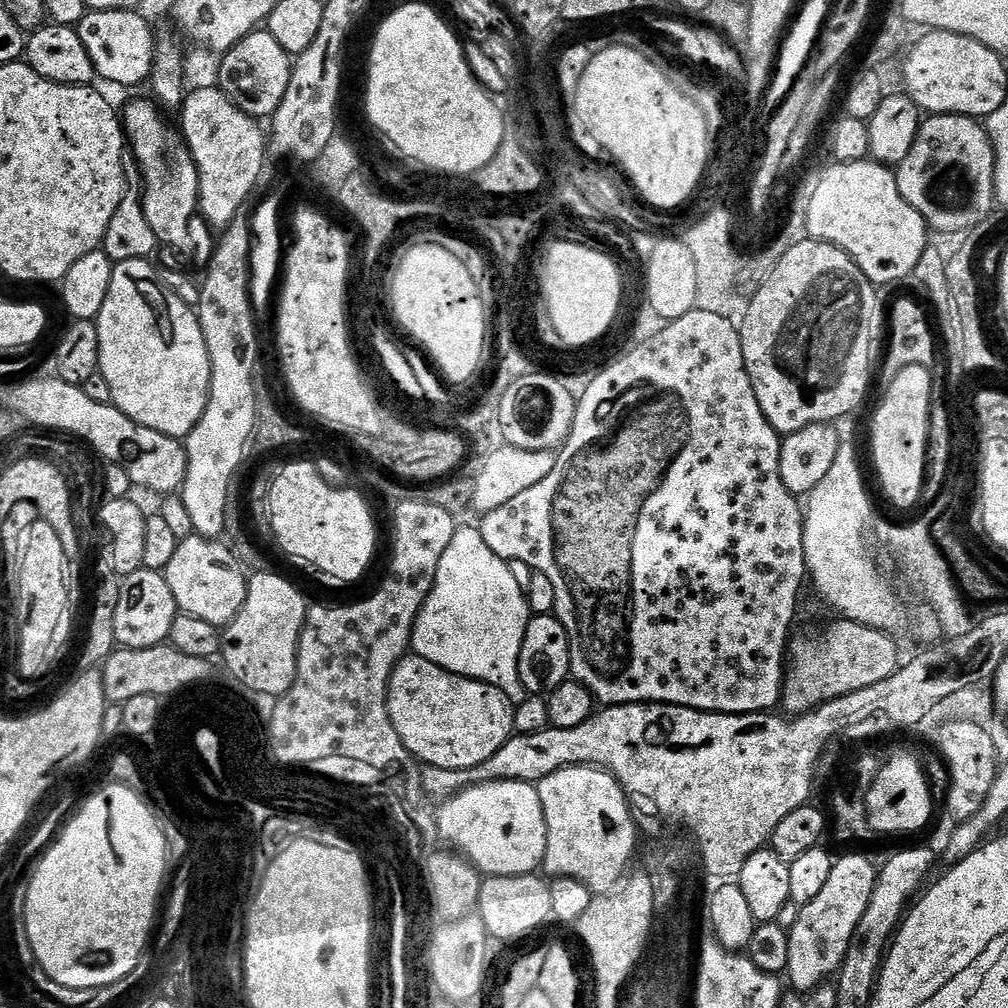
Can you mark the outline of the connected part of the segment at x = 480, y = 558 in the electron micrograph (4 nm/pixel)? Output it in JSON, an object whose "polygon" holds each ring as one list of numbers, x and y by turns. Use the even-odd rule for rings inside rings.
{"polygon":[[457,527,454,538,450,538,450,546,446,546,446,554,442,554,442,562,438,562,434,586,412,627,410,648,415,655,426,658,426,662,442,666,442,670,464,676,467,680,481,680,502,690,513,705,518,705,526,695,518,674,518,654,522,650,530,611,527,595,518,586,508,563,486,546,486,538,482,538,479,527]]}

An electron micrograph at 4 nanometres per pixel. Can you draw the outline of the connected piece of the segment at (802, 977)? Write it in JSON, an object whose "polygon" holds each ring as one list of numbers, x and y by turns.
{"polygon":[[844,856,833,863,830,879,826,887,814,898,814,902,803,905,788,932,789,962,786,980,797,993,807,994,815,991,829,978,840,971,840,963,846,958,850,938,870,906,870,894,874,890,877,865,871,864,864,856]]}

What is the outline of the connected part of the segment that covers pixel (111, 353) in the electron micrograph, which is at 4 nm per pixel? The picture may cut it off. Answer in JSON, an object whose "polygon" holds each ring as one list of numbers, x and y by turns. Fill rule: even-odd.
{"polygon":[[131,260,115,265,110,278,110,290,106,290,106,302,102,302,102,310,94,321,98,330,98,358,100,359,100,370,98,375,106,378,107,385,110,386,112,403,122,414,126,414,135,424,150,426,150,430,158,430,158,434,172,436,178,441,183,441,198,426,202,414,208,405,208,395,210,394,210,382,212,381,212,371,210,370,210,354,206,350,206,338,202,338,202,326,200,317,193,309,186,306,173,292,166,291,160,284,157,269,151,268,148,260]]}

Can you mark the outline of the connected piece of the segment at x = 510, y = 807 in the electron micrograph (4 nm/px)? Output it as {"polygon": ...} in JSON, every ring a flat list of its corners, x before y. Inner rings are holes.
{"polygon":[[499,780,473,784,466,791,456,795,454,799,443,801,439,808,440,812,435,813,439,839,443,843,448,843,445,845,455,849,485,877,531,876,543,865,548,831,542,810,542,798,538,794,535,783,527,780]]}

